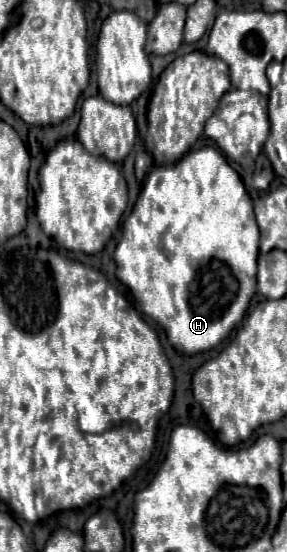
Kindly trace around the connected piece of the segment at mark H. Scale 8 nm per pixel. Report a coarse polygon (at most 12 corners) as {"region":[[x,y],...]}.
{"region":[[217,148],[154,166],[115,274],[177,352],[255,294],[253,201]]}

